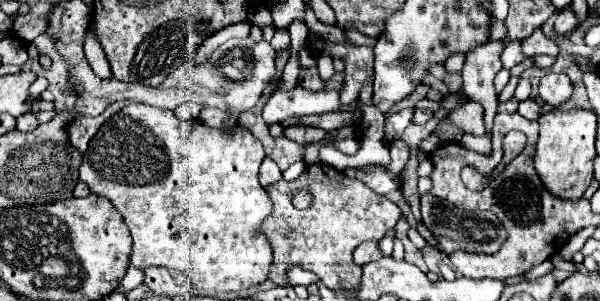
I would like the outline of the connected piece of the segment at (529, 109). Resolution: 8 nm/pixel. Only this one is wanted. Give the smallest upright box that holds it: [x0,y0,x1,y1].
[519,99,541,121]

